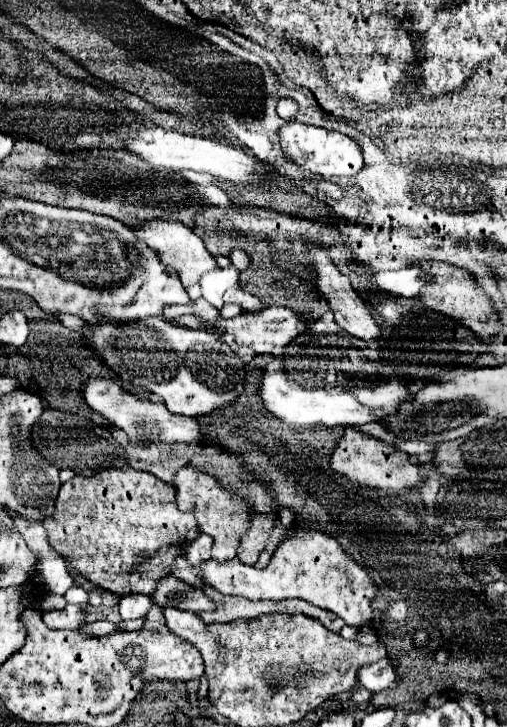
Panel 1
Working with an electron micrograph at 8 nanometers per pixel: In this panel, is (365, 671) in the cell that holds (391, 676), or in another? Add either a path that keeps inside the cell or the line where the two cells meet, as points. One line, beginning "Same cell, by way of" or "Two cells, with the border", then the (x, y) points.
Same cell, by way of (373, 680)

